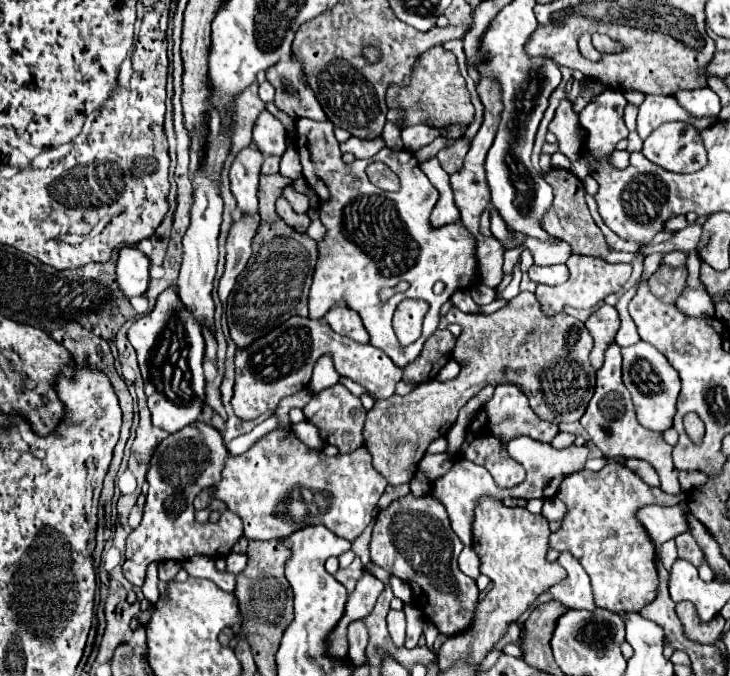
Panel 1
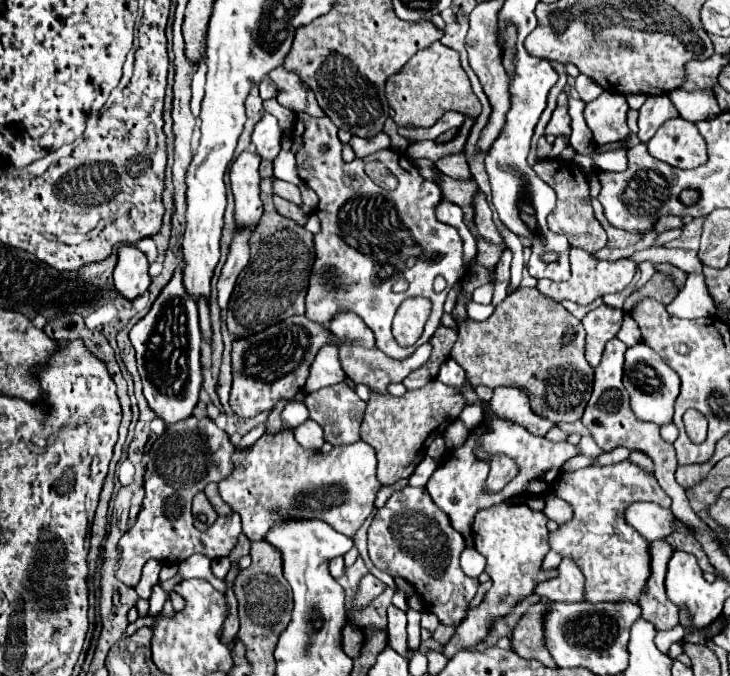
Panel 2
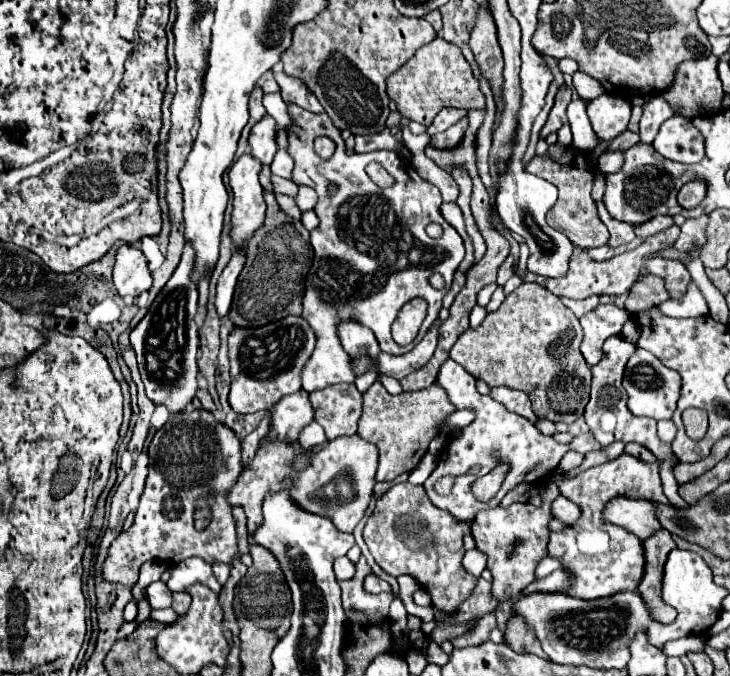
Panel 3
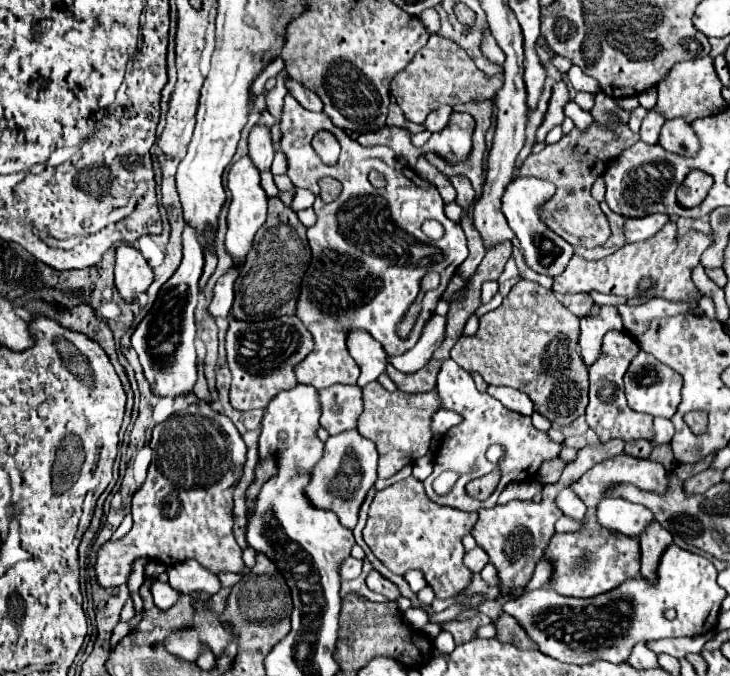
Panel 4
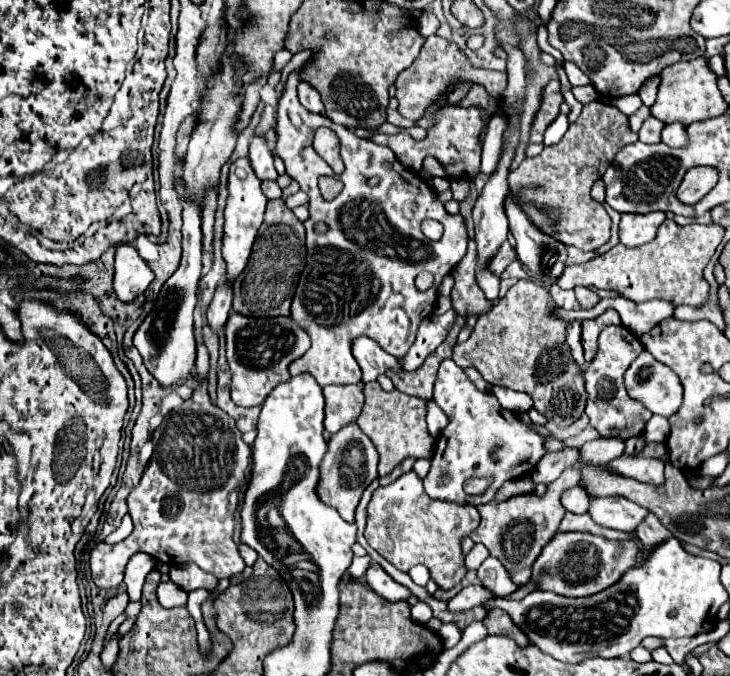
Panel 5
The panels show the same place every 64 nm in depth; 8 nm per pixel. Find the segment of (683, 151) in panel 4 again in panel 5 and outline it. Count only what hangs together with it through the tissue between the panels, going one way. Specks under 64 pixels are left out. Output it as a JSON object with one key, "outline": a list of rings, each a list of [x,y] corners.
{"outline":[[[678,122],[666,124],[664,130],[662,130],[662,142],[666,146],[670,146],[670,148],[684,148],[686,142],[688,142],[686,126],[684,124],[678,124]]]}

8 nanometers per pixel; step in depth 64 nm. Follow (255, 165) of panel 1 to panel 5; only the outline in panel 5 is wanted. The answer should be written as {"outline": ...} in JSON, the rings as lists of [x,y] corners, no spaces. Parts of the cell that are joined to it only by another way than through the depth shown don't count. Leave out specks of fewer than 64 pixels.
{"outline":[[[238,158],[236,162],[232,162],[230,166],[230,176],[228,176],[228,200],[226,200],[226,210],[224,210],[224,244],[222,244],[222,254],[224,260],[228,264],[228,280],[232,282],[246,266],[250,252],[252,252],[252,244],[254,238],[258,234],[258,228],[264,220],[264,210],[268,204],[268,198],[264,196],[262,188],[260,188],[260,180],[258,176],[254,176],[254,170],[250,166],[248,158]]]}

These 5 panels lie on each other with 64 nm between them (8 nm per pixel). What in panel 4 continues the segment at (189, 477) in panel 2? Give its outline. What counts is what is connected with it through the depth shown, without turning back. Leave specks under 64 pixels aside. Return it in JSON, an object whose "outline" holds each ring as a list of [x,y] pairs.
{"outline":[[[198,400],[188,410],[176,412],[174,416],[158,424],[152,432],[150,448],[152,462],[148,468],[148,478],[132,498],[134,526],[124,538],[106,542],[98,552],[96,576],[100,586],[126,584],[132,574],[132,564],[138,558],[156,560],[166,566],[192,558],[212,572],[240,572],[244,568],[244,562],[242,548],[236,544],[232,532],[232,494],[238,480],[242,478],[242,468],[246,462],[246,444],[238,434],[236,426],[224,414],[216,414],[210,404]]]}

